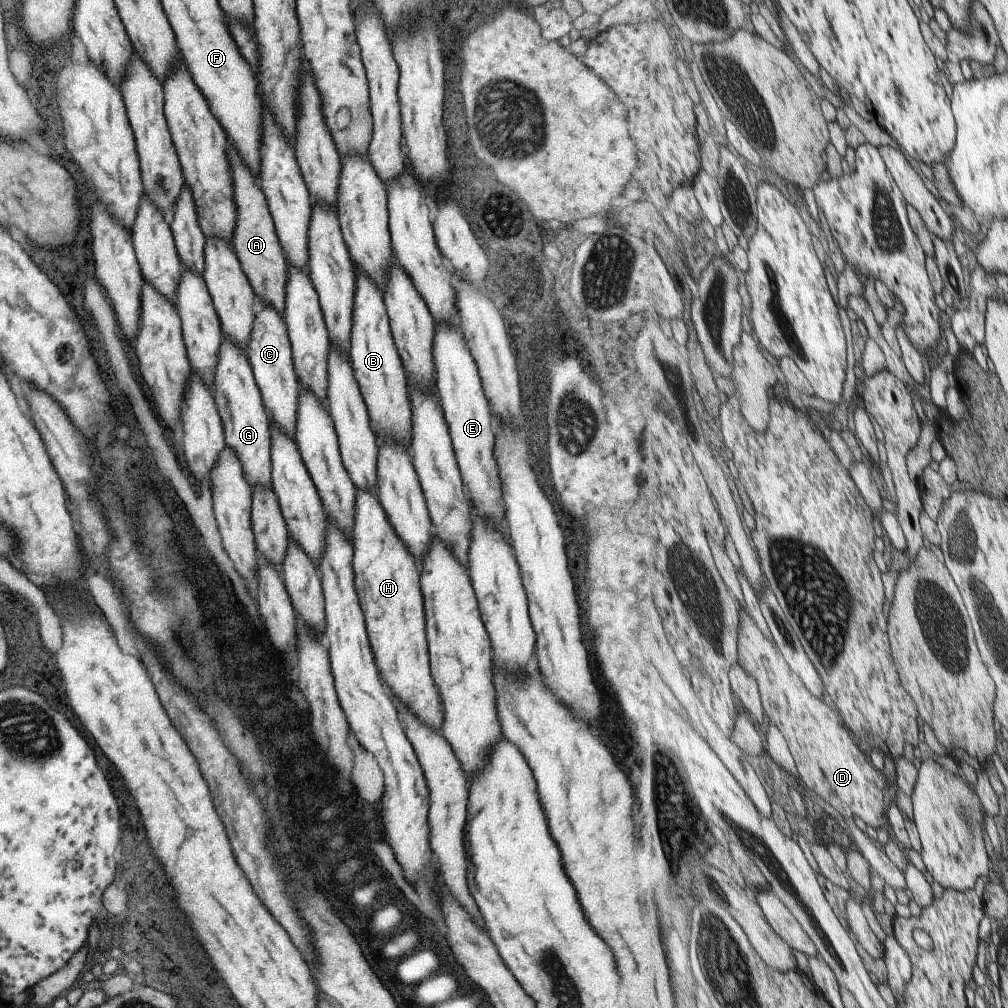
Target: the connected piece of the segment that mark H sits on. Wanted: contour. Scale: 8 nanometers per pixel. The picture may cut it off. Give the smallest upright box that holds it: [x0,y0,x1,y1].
[352,489,441,730]

